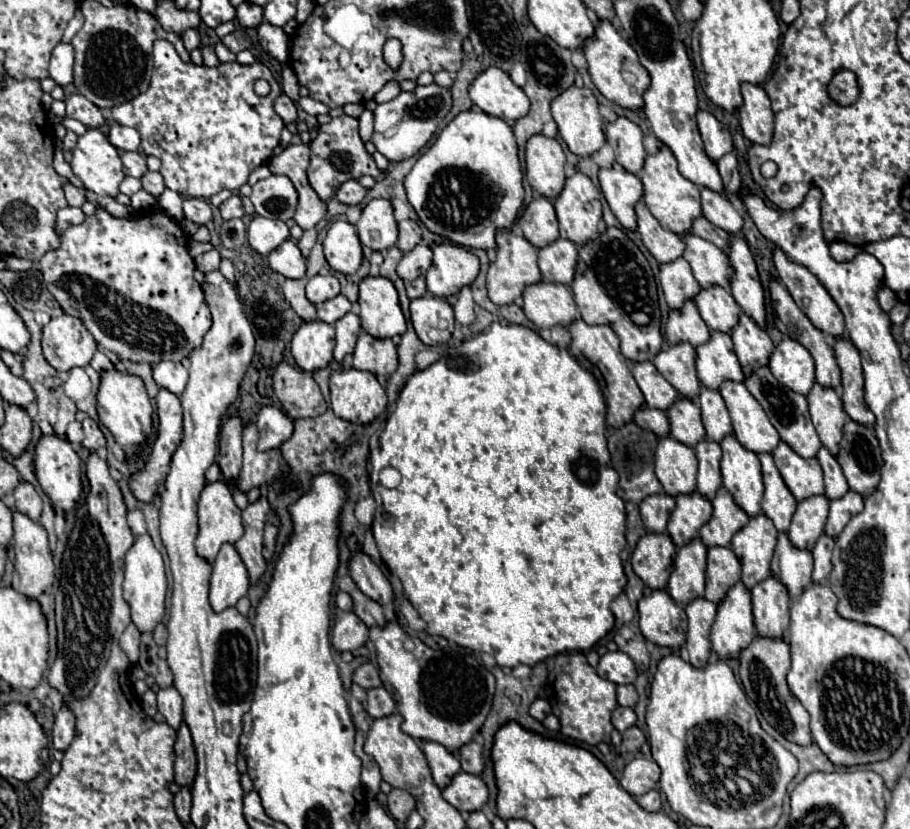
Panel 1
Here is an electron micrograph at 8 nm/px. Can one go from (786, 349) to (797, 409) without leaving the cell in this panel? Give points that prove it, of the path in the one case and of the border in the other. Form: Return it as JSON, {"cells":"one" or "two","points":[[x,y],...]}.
{"cells":"two","points":[[768,365],[773,376],[781,384],[791,388],[793,392],[798,392],[806,397]]}

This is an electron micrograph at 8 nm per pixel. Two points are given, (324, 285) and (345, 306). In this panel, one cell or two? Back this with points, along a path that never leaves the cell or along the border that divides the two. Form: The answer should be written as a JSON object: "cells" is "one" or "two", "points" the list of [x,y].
{"cells":"two","points":[[316,305],[326,302],[327,300],[330,300],[331,298],[338,296],[340,293]]}

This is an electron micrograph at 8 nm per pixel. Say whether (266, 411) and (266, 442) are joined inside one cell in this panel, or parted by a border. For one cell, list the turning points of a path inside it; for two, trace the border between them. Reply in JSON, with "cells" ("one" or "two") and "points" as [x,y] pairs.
{"cells":"one","points":[[261,426]]}

